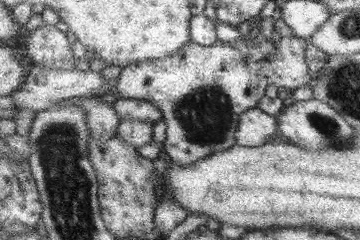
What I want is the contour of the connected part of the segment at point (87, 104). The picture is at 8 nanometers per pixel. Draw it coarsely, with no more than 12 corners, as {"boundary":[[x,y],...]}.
{"boundary":[[94,96],[69,99],[81,105],[92,135],[117,137],[122,121],[114,103]]}

